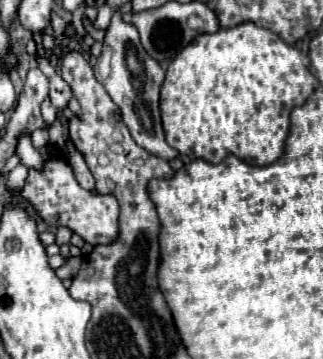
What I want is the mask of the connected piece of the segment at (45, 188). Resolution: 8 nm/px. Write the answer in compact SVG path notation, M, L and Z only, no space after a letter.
M52 154L42 170L30 168L26 184L22 188L22 198L32 204L36 214L48 224L48 226L66 226L72 232L80 234L88 244L108 244L118 236L118 214L120 206L114 196L102 196L102 194L92 194L84 190L72 172L72 166L68 164L66 158L60 154Z

